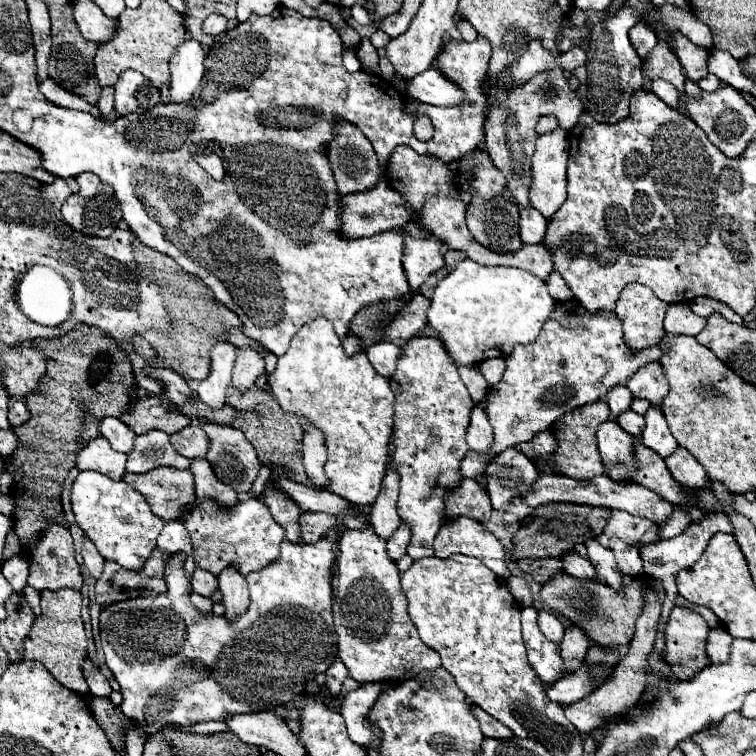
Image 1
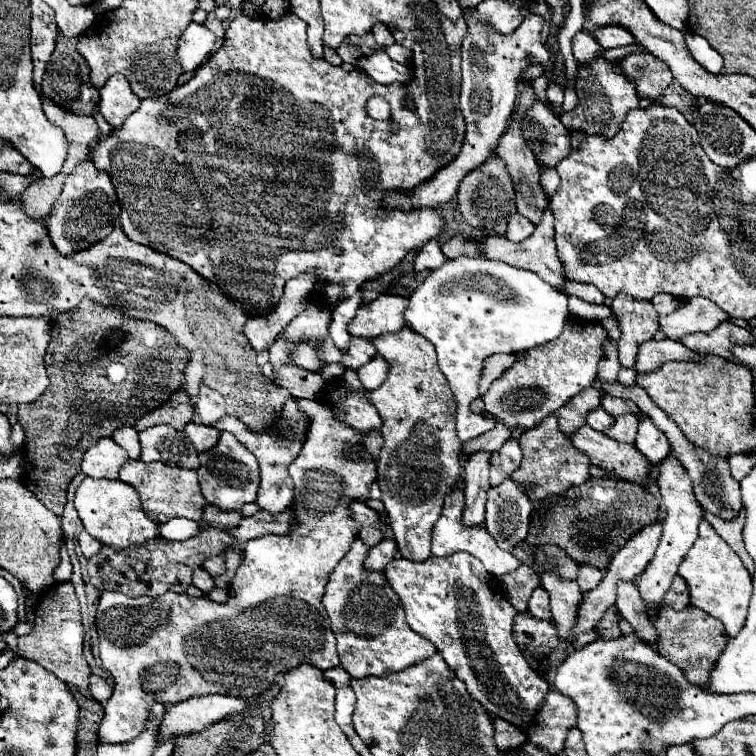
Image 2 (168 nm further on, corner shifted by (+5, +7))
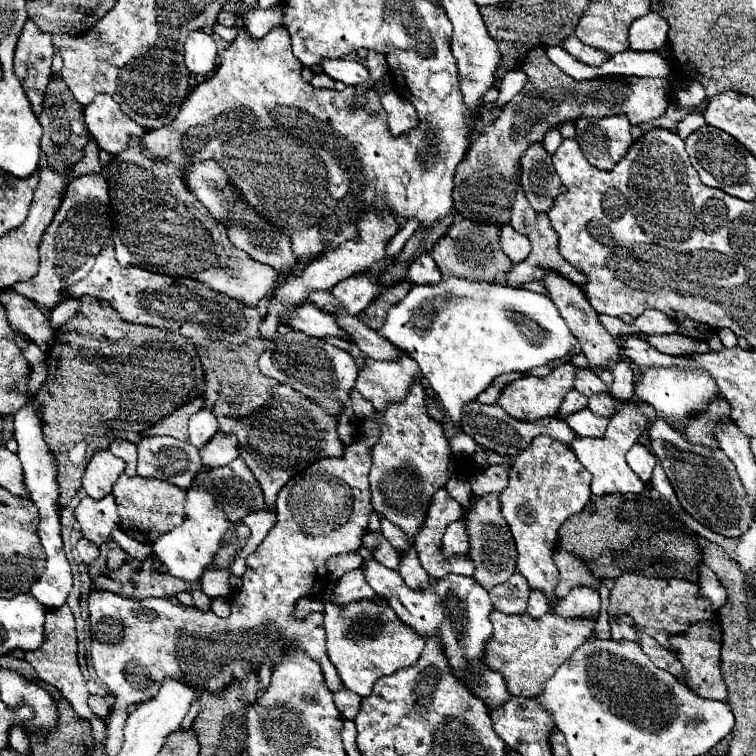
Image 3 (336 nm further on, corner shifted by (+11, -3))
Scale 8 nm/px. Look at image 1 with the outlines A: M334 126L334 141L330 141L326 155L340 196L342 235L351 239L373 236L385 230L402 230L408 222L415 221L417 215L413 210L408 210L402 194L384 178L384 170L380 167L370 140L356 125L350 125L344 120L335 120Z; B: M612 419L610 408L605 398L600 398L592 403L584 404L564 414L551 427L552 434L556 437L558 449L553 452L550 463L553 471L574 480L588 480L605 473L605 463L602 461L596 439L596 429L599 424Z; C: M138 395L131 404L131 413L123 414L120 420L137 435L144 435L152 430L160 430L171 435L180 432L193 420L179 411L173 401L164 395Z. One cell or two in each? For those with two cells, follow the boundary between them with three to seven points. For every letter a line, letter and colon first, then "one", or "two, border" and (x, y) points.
A: two, border (383, 178), (374, 187), (367, 190), (358, 190), (340, 196)
B: one
C: one

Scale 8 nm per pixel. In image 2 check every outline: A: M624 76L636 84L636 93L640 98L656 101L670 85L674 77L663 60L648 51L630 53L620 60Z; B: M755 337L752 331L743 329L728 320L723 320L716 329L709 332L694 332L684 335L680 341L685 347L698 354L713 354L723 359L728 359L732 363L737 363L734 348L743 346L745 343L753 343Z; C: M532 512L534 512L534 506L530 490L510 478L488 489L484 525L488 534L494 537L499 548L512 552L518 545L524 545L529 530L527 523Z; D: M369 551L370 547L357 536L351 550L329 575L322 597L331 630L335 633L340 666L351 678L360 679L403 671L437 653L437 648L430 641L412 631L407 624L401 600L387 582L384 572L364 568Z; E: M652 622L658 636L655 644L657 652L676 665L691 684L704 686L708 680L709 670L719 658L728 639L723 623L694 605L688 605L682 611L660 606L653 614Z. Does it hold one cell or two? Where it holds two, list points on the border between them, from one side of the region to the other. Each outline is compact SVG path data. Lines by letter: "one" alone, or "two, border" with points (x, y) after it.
A: one
B: one
C: one
D: one
E: one

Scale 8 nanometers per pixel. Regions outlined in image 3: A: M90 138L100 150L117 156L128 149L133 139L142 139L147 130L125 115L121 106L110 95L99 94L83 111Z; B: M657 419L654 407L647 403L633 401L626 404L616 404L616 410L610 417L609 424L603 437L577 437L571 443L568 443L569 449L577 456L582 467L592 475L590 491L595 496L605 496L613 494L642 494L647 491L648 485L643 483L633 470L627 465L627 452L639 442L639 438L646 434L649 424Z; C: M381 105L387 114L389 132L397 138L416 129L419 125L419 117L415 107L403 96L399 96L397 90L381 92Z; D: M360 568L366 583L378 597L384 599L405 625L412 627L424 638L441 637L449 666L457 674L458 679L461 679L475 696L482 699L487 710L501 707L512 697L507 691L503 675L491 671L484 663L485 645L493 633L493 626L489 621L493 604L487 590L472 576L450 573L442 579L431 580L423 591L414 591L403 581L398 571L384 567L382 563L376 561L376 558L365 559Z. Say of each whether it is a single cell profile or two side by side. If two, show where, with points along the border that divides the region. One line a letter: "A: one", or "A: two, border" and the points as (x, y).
A: one
B: one
C: one
D: one

